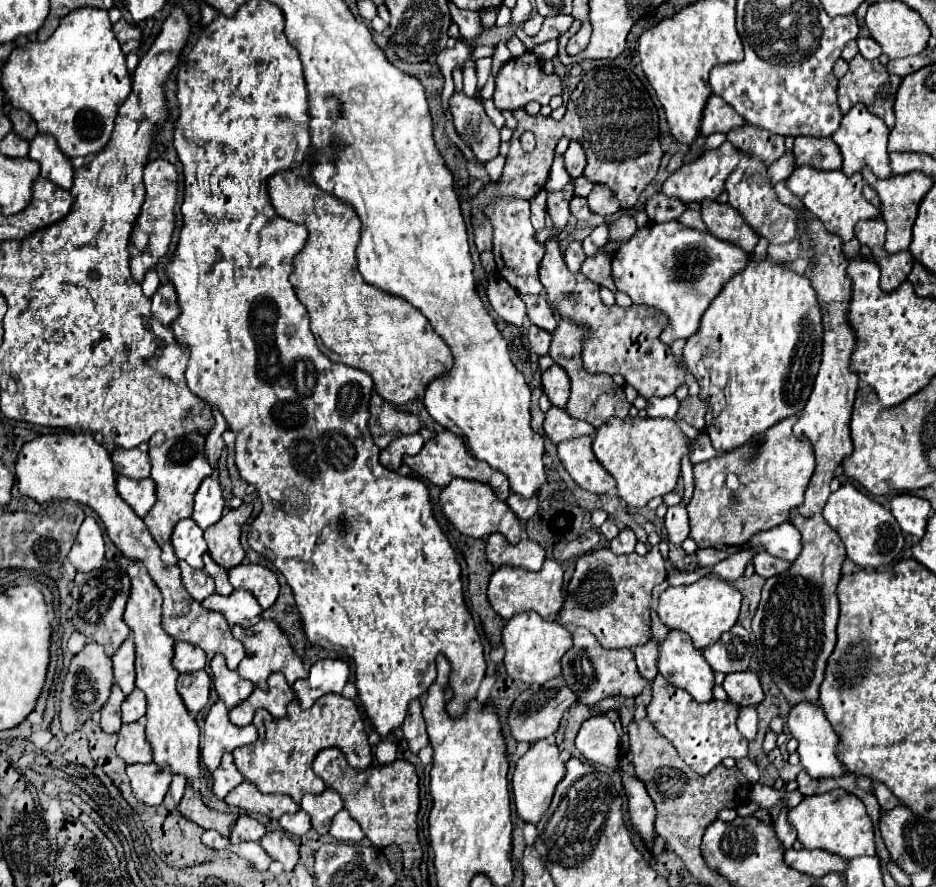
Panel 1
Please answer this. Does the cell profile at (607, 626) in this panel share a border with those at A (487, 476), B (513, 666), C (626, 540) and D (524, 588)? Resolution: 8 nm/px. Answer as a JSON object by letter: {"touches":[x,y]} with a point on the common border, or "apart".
{"A":"apart","B":{"touches":[563,626]},"C":{"touches":[615,552]},"D":{"touches":[560,608]}}

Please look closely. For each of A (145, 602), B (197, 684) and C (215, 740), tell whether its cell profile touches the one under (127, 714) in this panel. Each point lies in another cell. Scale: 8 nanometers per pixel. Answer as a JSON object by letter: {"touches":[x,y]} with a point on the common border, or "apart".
{"A":{"touches":[145,699]},"B":"apart","C":"apart"}

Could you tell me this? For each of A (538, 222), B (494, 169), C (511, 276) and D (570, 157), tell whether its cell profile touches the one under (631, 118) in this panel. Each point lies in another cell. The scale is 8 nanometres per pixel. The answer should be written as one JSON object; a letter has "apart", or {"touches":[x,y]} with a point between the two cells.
{"A":{"touches":[536,193]},"B":{"touches":[501,172]},"C":{"touches":[487,216]},"D":{"touches":[584,152]}}

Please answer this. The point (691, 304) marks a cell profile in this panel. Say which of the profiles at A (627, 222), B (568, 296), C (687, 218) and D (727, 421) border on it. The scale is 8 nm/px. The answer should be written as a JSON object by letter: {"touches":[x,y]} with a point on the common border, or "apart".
{"A":{"touches":[630,237]},"B":{"touches":[662,314]},"C":{"touches":[690,227]},"D":{"touches":[716,295]}}

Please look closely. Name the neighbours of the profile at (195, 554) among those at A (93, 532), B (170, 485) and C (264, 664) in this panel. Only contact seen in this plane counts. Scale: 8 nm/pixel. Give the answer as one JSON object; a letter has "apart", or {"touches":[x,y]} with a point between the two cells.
{"A":"apart","B":{"touches":[172,533]},"C":"apart"}

